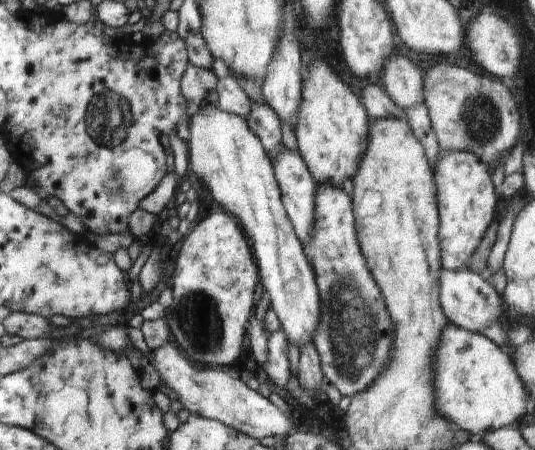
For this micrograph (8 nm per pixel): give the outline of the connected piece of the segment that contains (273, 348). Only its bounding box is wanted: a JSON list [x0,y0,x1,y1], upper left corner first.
[262,329,291,389]

